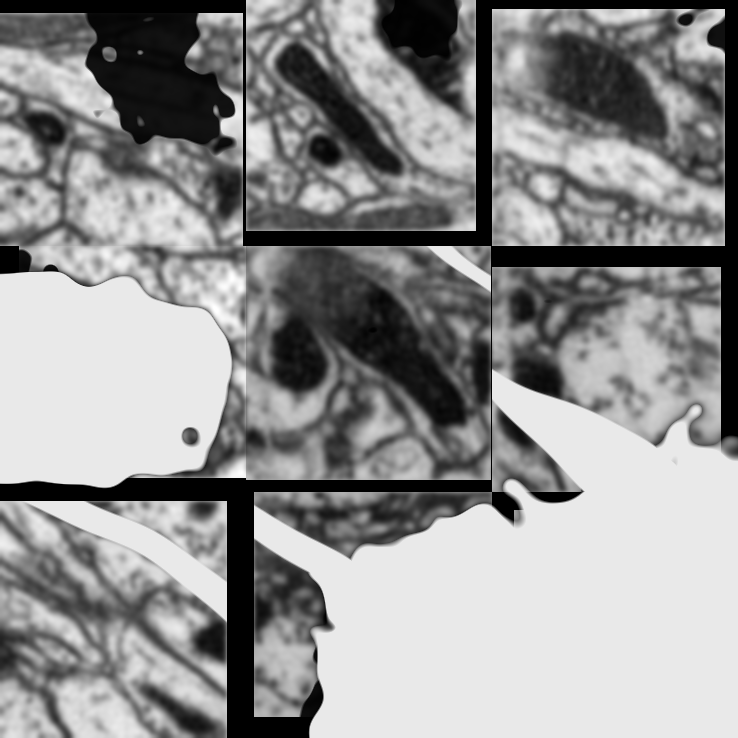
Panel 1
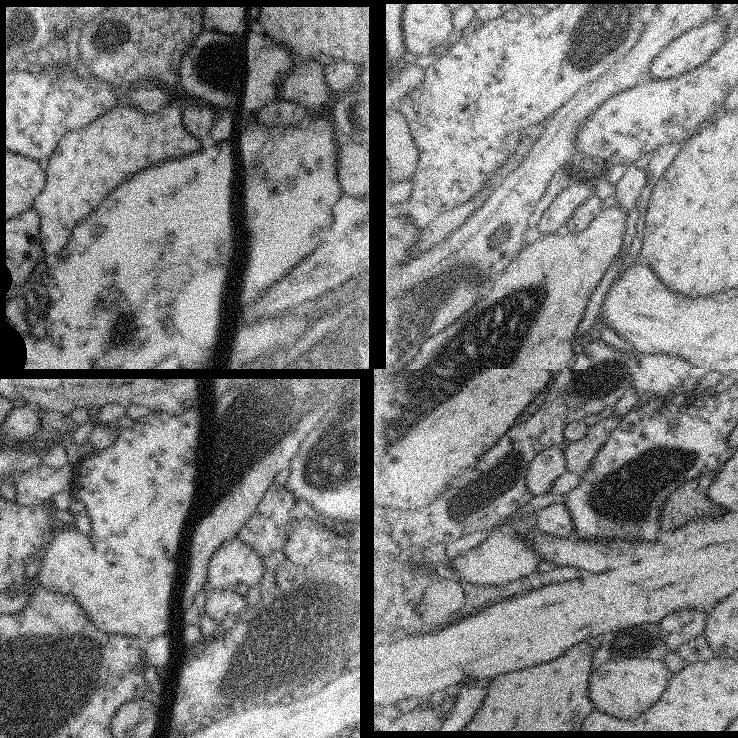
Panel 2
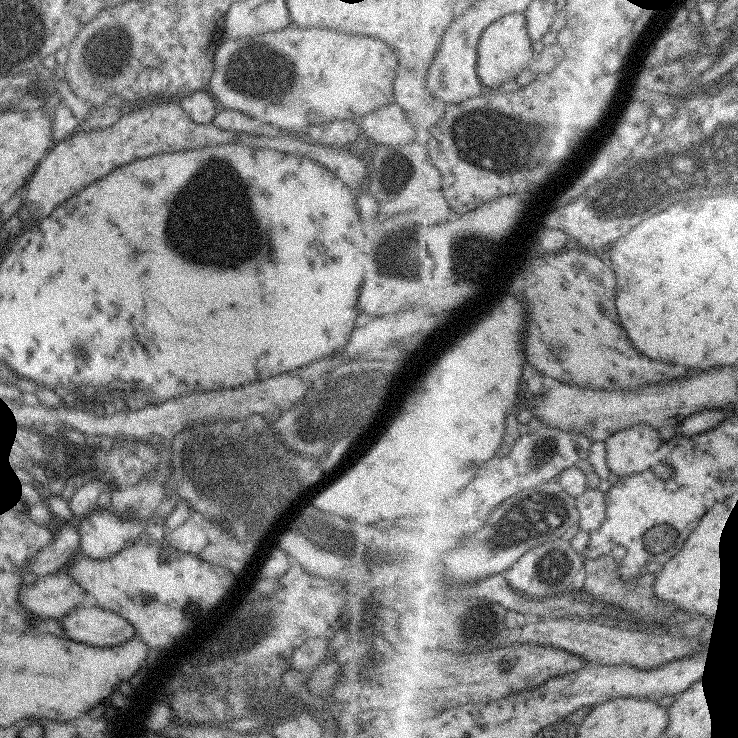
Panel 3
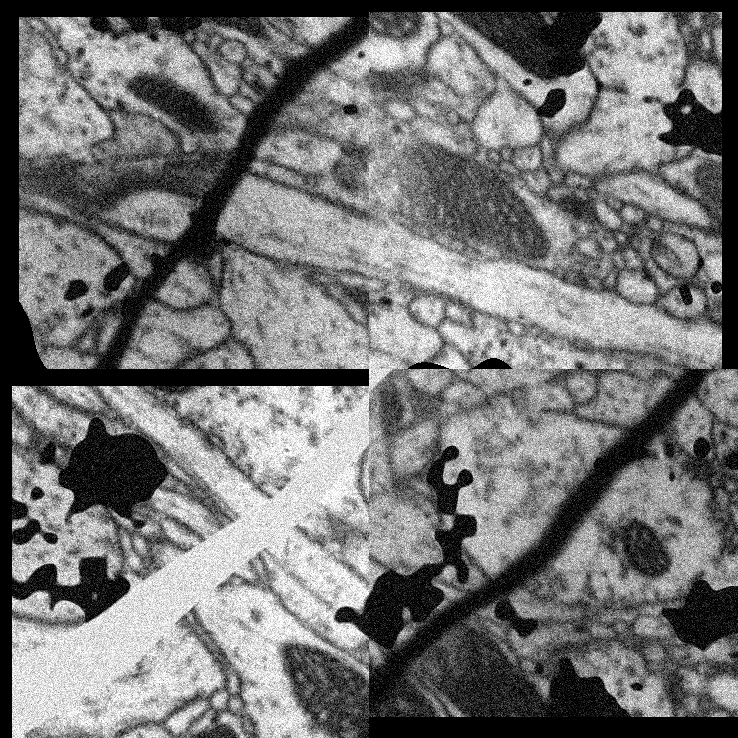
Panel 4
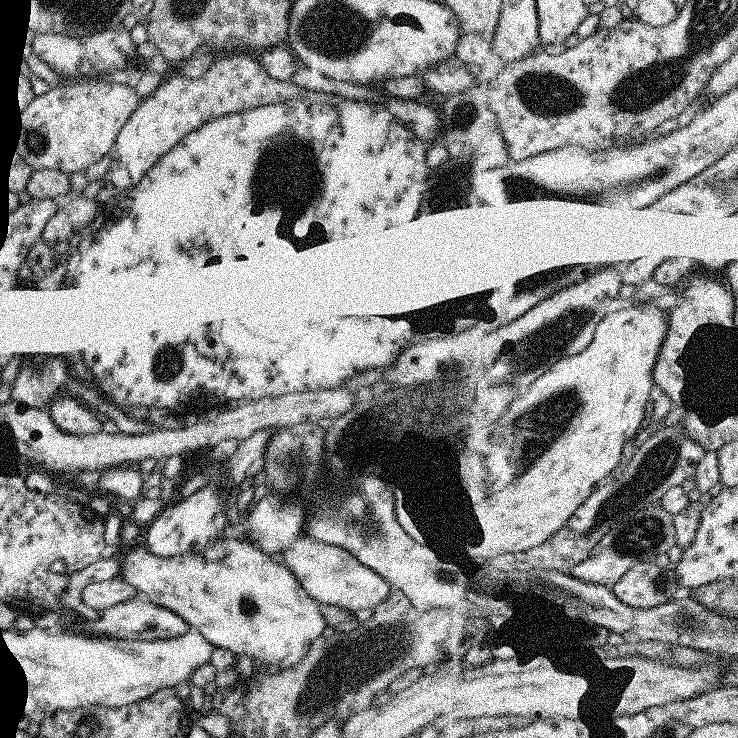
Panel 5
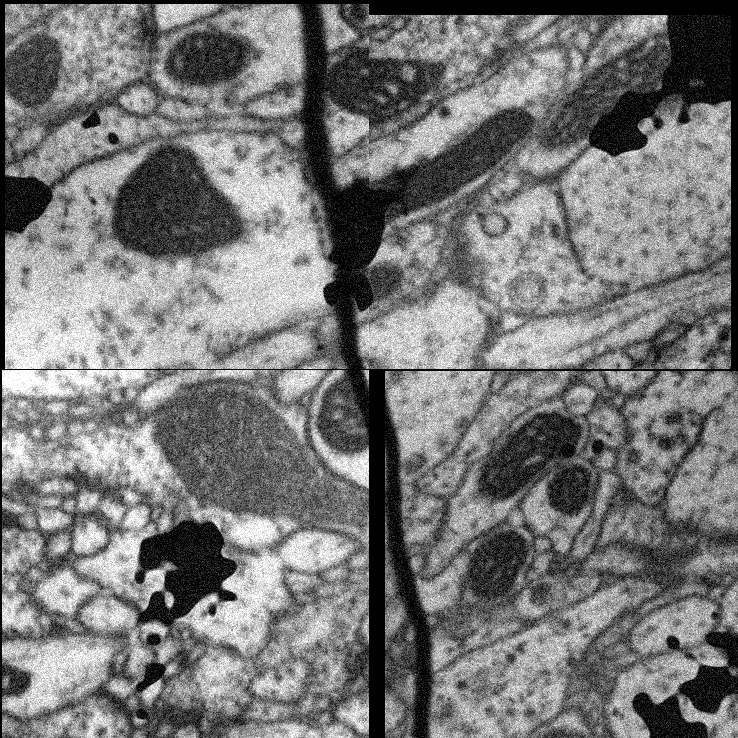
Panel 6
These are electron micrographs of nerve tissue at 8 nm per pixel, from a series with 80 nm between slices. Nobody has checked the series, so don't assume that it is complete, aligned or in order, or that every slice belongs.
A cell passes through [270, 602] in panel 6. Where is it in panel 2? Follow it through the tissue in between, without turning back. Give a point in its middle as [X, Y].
[139, 601]

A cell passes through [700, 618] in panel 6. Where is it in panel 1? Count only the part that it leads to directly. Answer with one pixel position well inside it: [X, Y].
[17, 152]

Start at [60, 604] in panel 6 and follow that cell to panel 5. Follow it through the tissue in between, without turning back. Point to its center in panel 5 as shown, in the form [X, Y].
[99, 594]

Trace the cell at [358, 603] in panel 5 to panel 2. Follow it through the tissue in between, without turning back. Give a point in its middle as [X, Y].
[234, 564]

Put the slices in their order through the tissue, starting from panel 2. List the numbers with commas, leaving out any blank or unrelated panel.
2, 4, 1, 5, 3, 6

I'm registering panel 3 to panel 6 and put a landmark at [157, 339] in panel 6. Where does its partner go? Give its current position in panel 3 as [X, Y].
[179, 350]

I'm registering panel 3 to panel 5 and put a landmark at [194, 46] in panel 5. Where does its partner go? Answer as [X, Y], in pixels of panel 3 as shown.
[117, 87]

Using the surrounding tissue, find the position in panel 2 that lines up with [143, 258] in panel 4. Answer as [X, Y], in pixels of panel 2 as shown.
[696, 624]

